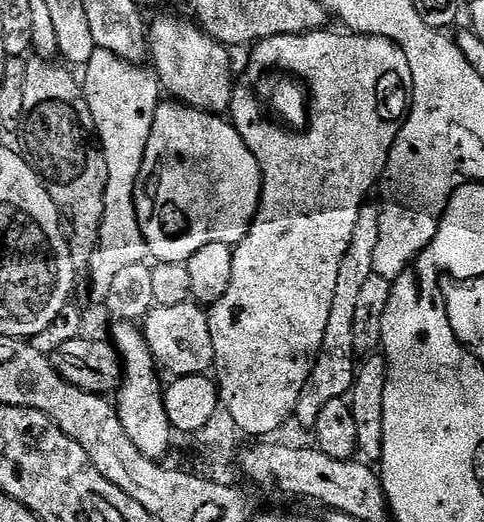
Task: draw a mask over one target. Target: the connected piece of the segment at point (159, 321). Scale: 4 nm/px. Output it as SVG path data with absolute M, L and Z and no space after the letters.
M189 301L182 305L154 306L147 316L146 334L152 352L161 368L173 371L173 376L203 375L213 370L216 350L212 340L212 321L207 310Z

